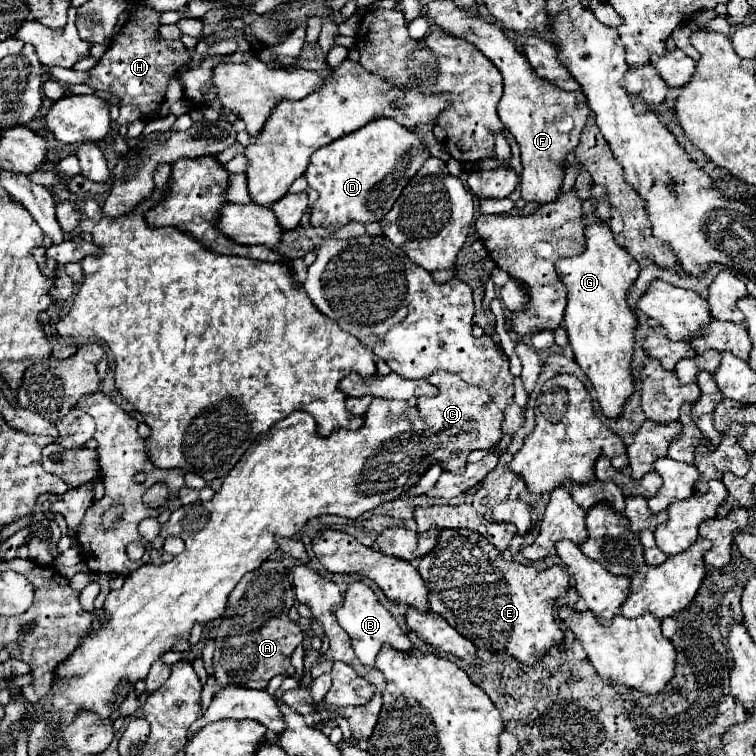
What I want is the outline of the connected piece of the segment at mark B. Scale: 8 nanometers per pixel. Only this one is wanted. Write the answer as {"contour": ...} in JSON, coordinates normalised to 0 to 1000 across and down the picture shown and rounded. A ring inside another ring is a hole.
{"contour":[[[468,770],[460,775],[452,802],[444,804],[444,817],[447,817],[447,825],[460,836],[474,873],[487,884],[497,884],[497,865],[503,862],[503,857],[508,852],[516,852],[521,860],[529,860],[529,862],[545,862],[548,860],[545,849],[529,833],[521,815],[503,799],[503,794],[492,783],[492,778],[484,775],[481,770]]]}

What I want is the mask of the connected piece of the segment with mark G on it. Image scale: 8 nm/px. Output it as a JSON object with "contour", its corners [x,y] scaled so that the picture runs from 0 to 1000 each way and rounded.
{"contour":[[[788,291],[775,299],[772,336],[738,344],[735,360],[751,384],[746,434],[751,439],[759,476],[783,505],[796,548],[802,553],[817,553],[825,534],[839,521],[833,479],[839,468],[839,437],[844,431],[844,421],[828,394],[847,362],[844,347],[815,323],[804,296]]]}

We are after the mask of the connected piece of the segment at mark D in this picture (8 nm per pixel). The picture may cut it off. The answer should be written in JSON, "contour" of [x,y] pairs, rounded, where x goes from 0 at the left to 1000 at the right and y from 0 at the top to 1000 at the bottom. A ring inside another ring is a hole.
{"contour":[[[500,156],[423,196],[413,206],[413,217],[402,230],[410,249],[423,257],[410,283],[413,299],[450,302],[460,294],[503,294],[566,209],[569,201],[561,196],[556,183],[534,167],[526,167],[519,156]]]}

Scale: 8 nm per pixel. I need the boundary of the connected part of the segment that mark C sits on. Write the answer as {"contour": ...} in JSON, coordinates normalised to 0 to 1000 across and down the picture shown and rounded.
{"contour":[[[582,489],[571,495],[566,505],[574,508],[582,519],[577,526],[553,526],[550,540],[579,579],[574,593],[574,614],[579,614],[590,624],[611,627],[622,598],[648,595],[664,582],[664,545],[659,542],[659,537],[653,537],[643,516],[611,505],[603,495]]]}

